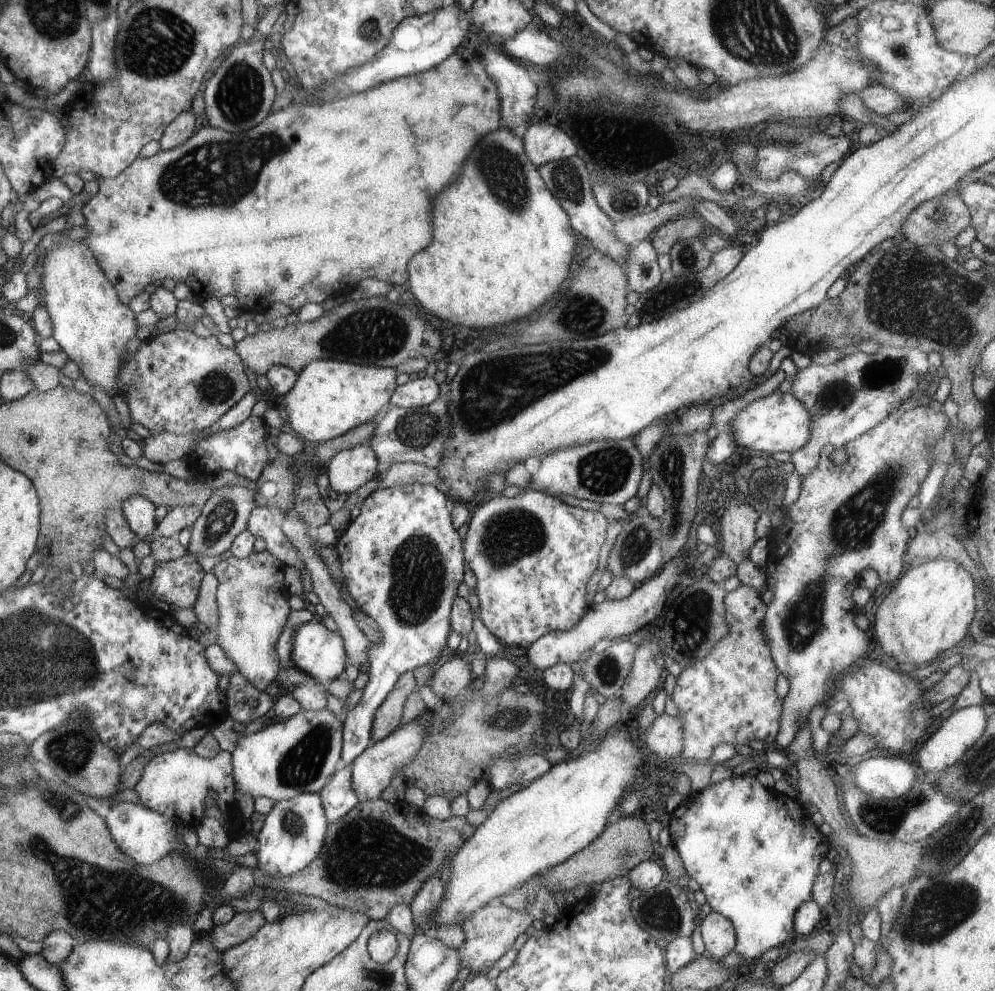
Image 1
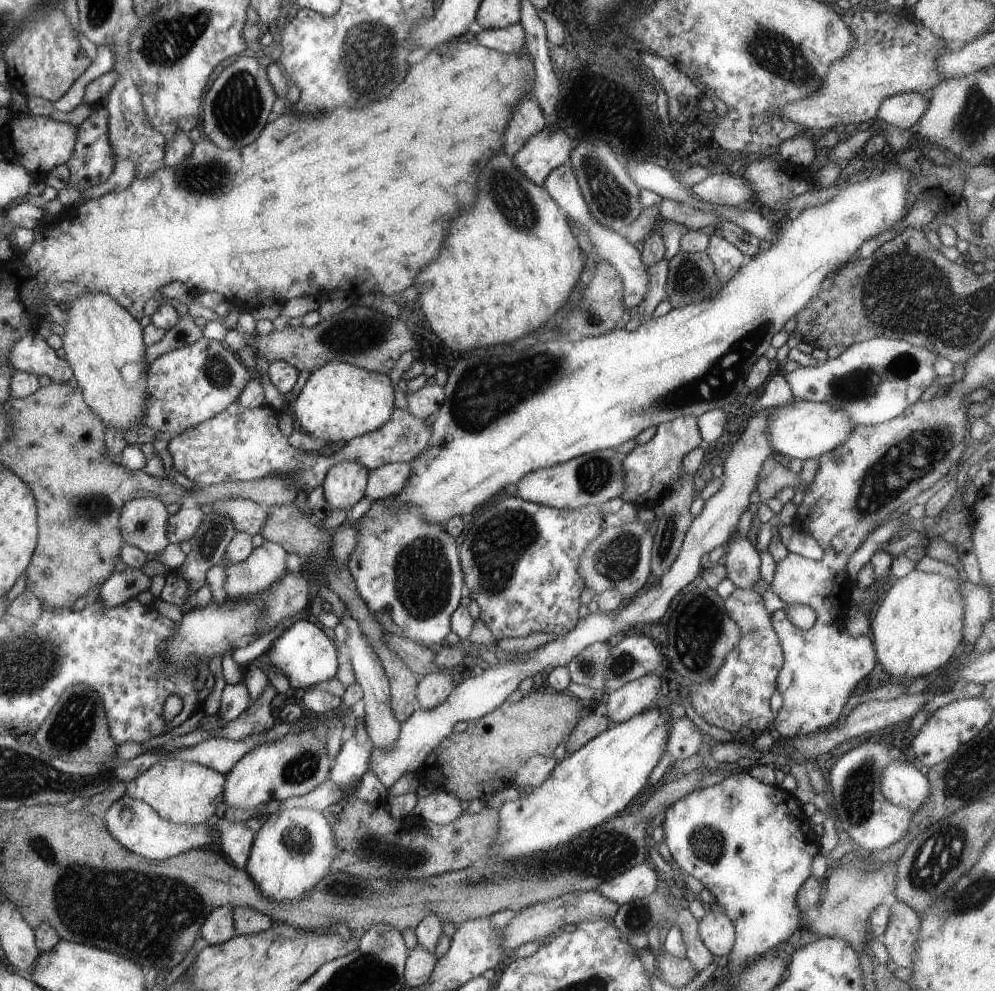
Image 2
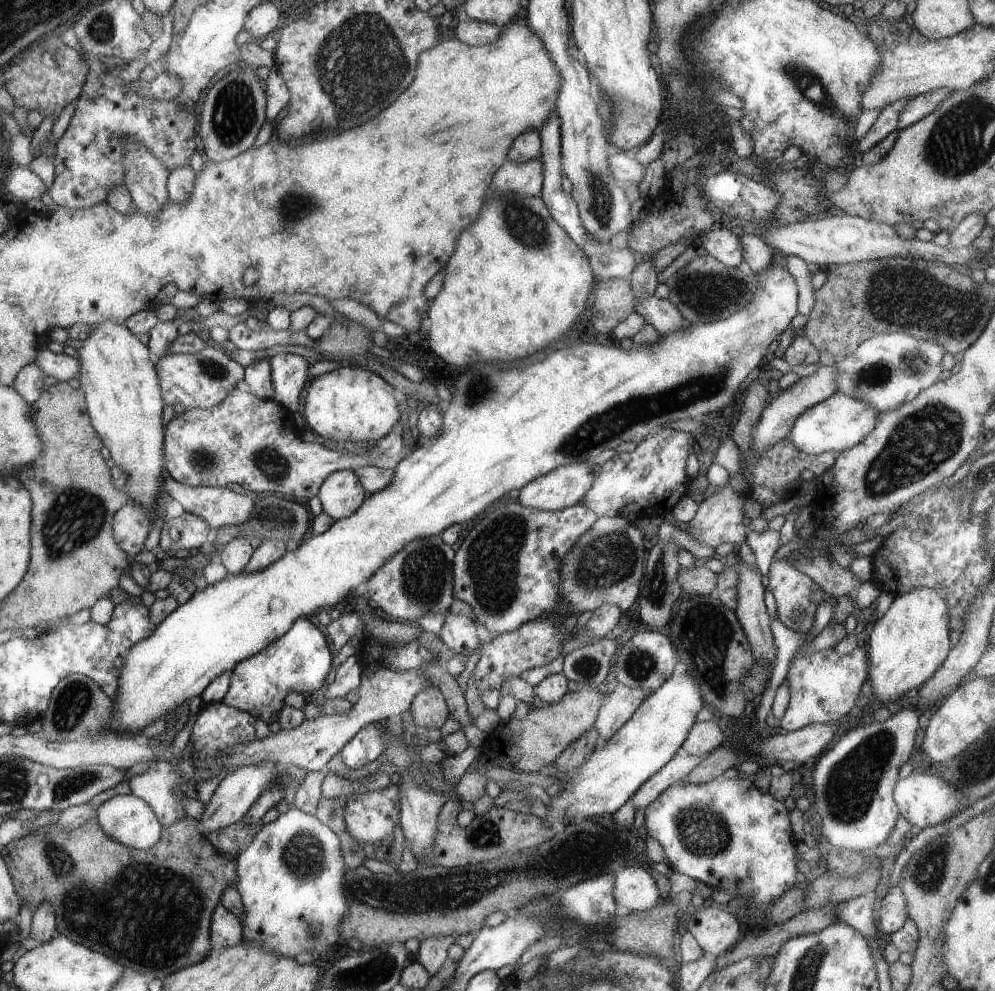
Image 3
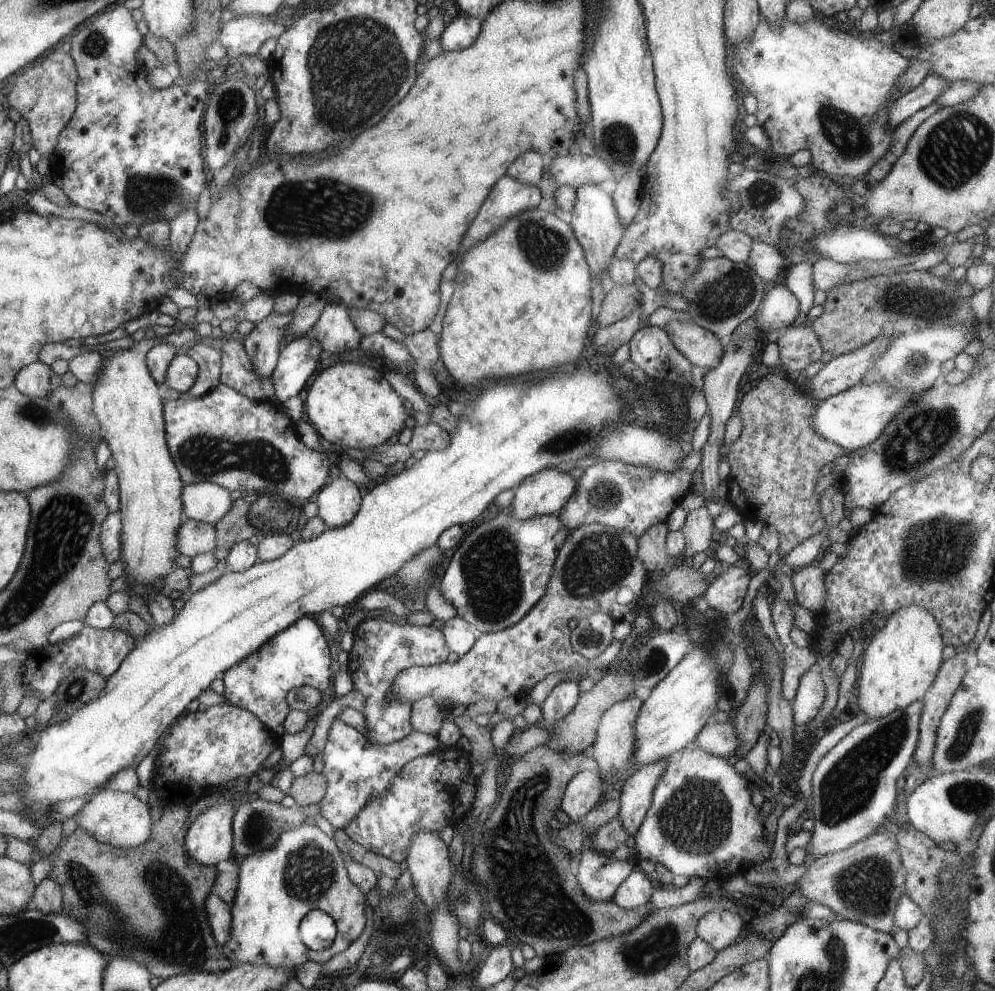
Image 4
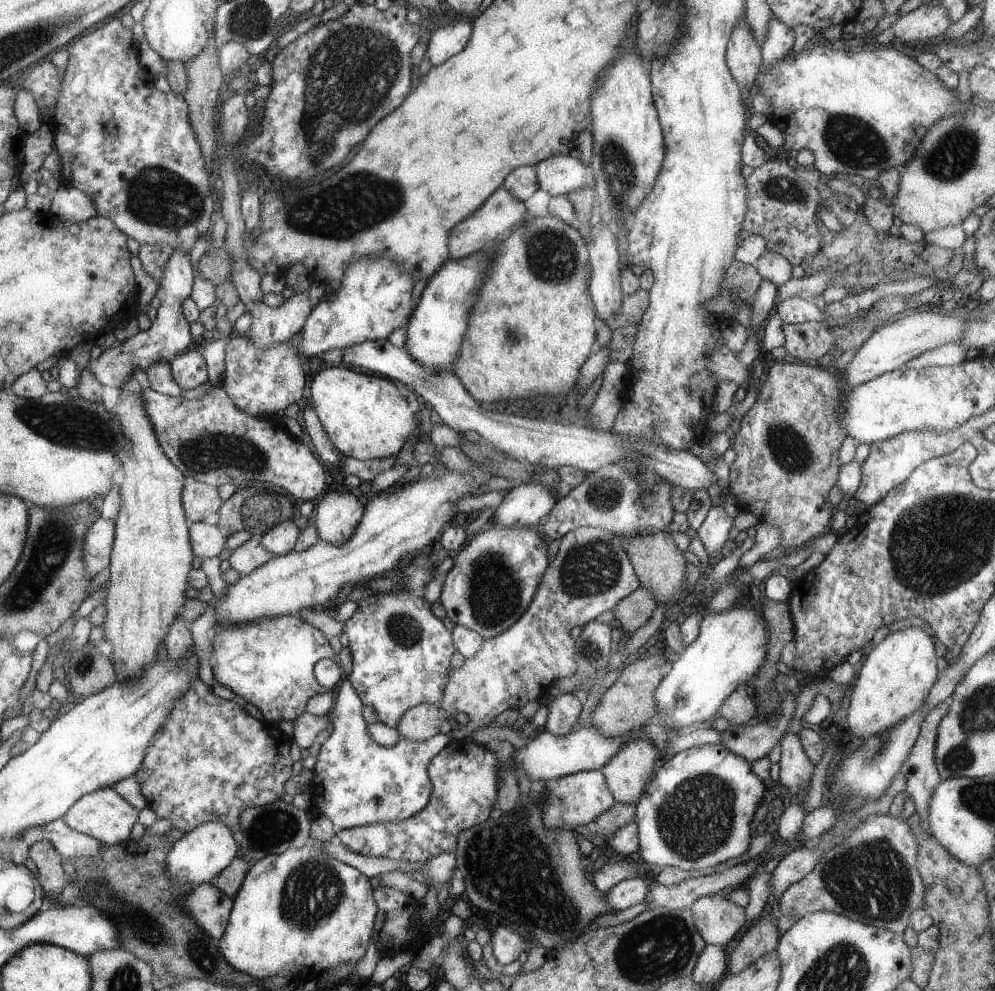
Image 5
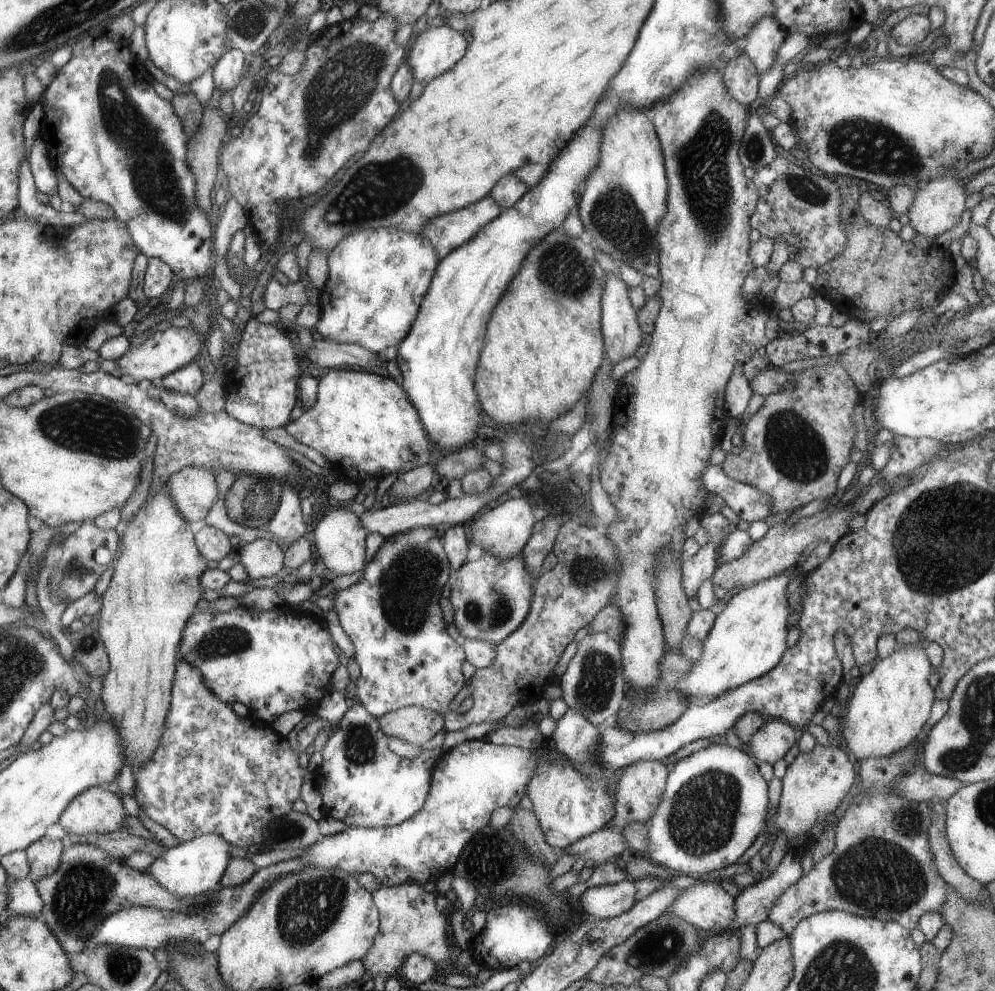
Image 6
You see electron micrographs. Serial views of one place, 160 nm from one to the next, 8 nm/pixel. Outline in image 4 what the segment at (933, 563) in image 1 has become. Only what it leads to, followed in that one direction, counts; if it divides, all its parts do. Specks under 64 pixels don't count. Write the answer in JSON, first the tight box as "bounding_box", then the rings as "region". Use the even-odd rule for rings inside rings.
{"bounding_box":[855,604,944,720],"region":[[[910,604],[898,608],[881,630],[876,630],[860,668],[860,677],[855,686],[858,688],[858,708],[868,720],[883,718],[900,708],[921,701],[936,679],[944,661],[940,626],[936,618],[922,606]]]}

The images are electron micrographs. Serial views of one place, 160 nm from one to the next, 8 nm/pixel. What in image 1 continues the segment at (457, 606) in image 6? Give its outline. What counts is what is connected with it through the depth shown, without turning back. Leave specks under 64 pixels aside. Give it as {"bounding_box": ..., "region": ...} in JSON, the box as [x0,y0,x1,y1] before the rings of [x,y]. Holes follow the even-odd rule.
{"bounding_box":[464,490,609,650],"region":[[[525,490],[521,495],[510,497],[507,495],[496,496],[491,500],[488,498],[482,506],[476,508],[476,512],[472,514],[468,531],[465,538],[464,553],[466,562],[470,570],[474,572],[477,578],[476,594],[479,598],[480,614],[479,618],[483,624],[483,629],[492,633],[502,645],[525,646],[528,650],[529,646],[537,641],[538,638],[544,637],[545,634],[572,630],[574,625],[585,616],[589,606],[586,605],[586,583],[590,576],[594,574],[598,568],[598,554],[600,548],[606,540],[606,528],[608,528],[609,520],[600,512],[594,512],[573,507],[561,501],[560,498],[550,496],[549,494]]]}

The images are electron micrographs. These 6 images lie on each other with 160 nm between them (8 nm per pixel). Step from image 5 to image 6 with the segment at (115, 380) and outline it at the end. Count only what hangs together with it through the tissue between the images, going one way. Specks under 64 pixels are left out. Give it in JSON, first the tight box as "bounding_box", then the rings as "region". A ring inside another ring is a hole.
{"bounding_box":[115,327,205,383],"region":[[[171,327],[164,332],[156,332],[143,344],[130,346],[128,351],[117,360],[120,364],[120,370],[116,371],[115,376],[128,374],[136,382],[146,379],[158,383],[179,368],[190,364],[192,361],[197,361],[200,352],[202,352],[202,346],[205,346],[204,341],[194,328]]]}

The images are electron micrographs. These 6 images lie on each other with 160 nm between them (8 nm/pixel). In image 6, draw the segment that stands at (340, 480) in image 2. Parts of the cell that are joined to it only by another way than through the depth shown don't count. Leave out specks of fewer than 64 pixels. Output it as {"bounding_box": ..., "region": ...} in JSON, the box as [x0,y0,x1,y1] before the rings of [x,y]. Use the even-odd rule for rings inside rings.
{"bounding_box":[314,510,366,576],"region":[[[344,510],[328,512],[321,517],[314,530],[314,551],[316,556],[324,562],[324,566],[334,572],[336,576],[344,574],[362,573],[366,564],[366,529],[355,513]]]}

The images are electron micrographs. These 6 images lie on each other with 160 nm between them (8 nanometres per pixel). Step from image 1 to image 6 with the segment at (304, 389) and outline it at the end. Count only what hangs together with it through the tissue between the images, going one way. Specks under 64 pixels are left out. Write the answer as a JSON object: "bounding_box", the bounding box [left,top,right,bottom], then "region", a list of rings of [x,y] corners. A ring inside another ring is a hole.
{"bounding_box":[284,368,440,481],"region":[[[340,368],[330,369],[318,379],[315,404],[284,428],[298,442],[321,452],[329,463],[347,464],[356,471],[356,478],[371,476],[379,481],[388,474],[434,464],[440,458],[434,450],[430,454],[420,412],[414,410],[405,388],[392,377]]]}

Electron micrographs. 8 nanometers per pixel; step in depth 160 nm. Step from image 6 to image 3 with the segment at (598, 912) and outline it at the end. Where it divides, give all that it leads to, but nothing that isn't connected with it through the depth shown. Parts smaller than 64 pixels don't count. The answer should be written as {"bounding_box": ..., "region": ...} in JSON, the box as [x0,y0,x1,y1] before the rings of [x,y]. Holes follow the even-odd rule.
{"bounding_box":[613,867,662,913],"region":[[[626,867],[616,874],[613,895],[619,909],[630,913],[650,910],[662,900],[650,871],[639,867]]]}

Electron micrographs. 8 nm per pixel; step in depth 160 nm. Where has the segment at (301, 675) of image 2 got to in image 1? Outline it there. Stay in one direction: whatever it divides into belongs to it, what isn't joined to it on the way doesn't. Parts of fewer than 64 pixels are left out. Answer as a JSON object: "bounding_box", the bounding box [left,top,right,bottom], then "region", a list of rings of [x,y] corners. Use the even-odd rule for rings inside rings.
{"bounding_box":[290,618,346,683],"region":[[[313,618],[295,630],[290,653],[293,666],[318,683],[342,676],[346,666],[345,641]]]}

